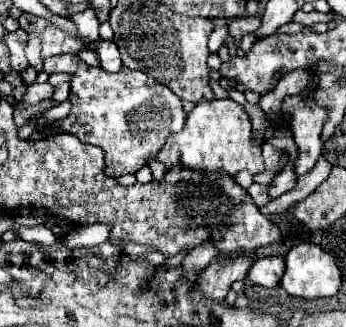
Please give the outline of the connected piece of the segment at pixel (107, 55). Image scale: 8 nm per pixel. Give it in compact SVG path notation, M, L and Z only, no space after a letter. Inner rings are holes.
M97 41L97 55L99 55L99 59L101 59L101 67L105 69L105 71L111 71L111 73L115 73L115 71L119 71L121 67L123 67L123 63L121 63L121 57L119 57L119 49L117 49L117 45L115 43L111 43L111 41Z

